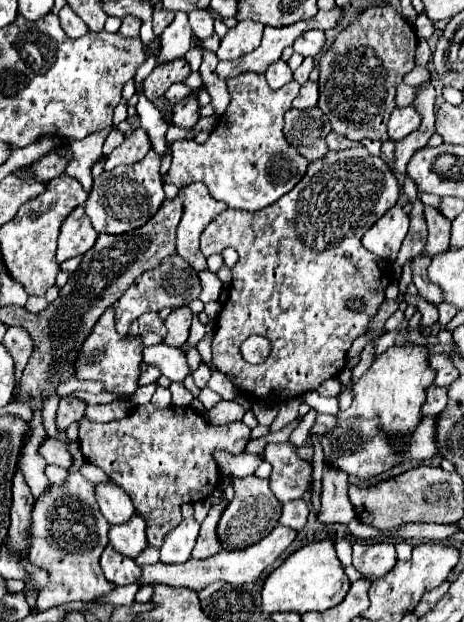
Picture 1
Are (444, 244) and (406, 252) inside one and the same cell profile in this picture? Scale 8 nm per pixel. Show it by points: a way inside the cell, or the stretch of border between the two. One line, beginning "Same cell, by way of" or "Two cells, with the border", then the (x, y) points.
Two cells, with the border (422, 253), (423, 247), (427, 242), (429, 234), (427, 222), (425, 221), (425, 216), (423, 215), (423, 209), (425, 205)

